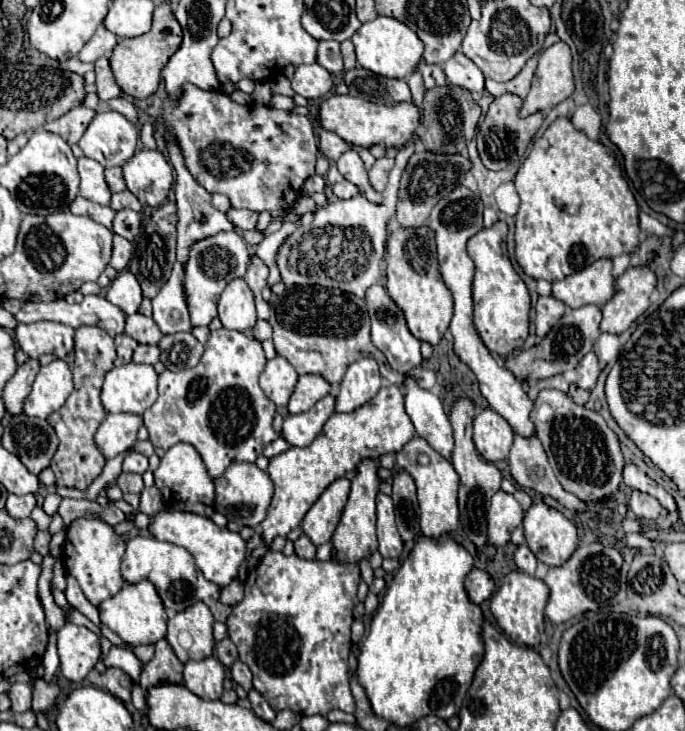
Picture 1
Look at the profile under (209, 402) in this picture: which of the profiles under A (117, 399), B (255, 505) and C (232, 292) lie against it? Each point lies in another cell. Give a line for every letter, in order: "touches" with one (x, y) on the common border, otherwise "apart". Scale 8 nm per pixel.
A: touches (157, 394)
B: touches (231, 463)
C: touches (235, 330)

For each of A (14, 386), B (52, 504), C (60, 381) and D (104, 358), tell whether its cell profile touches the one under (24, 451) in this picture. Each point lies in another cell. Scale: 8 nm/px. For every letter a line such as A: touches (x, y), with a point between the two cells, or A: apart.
A: touches (14, 415)
B: apart
C: touches (33, 416)
D: touches (56, 437)

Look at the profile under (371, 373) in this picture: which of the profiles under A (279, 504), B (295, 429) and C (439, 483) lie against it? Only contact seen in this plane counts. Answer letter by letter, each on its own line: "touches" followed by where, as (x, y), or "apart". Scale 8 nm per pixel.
A: touches (361, 405)
B: touches (336, 403)
C: apart

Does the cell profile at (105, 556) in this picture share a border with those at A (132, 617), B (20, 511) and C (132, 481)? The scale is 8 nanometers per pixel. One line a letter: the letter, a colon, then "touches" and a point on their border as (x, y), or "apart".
A: touches (113, 595)
B: apart
C: apart

